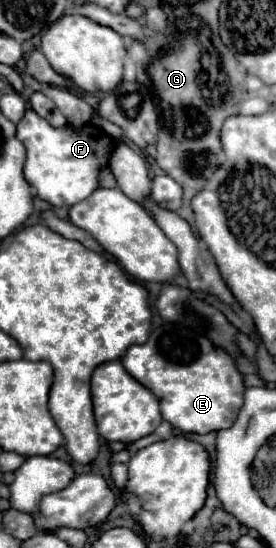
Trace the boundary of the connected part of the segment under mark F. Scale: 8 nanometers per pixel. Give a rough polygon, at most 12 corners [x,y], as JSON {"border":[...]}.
{"border":[[17,123],[25,179],[53,207],[99,187],[113,151],[93,125]]}

